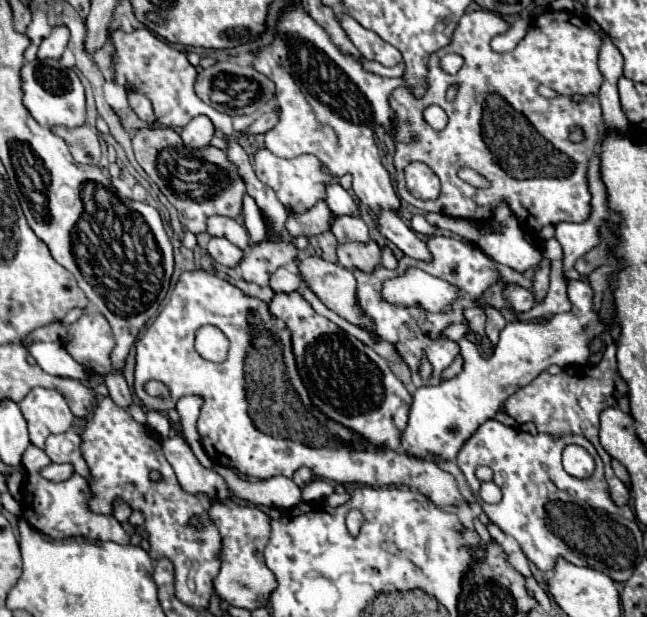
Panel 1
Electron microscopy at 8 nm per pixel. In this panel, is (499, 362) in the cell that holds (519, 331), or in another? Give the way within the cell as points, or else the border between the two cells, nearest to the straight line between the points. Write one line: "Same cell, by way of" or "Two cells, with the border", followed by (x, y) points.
Same cell, by way of (508, 337)

